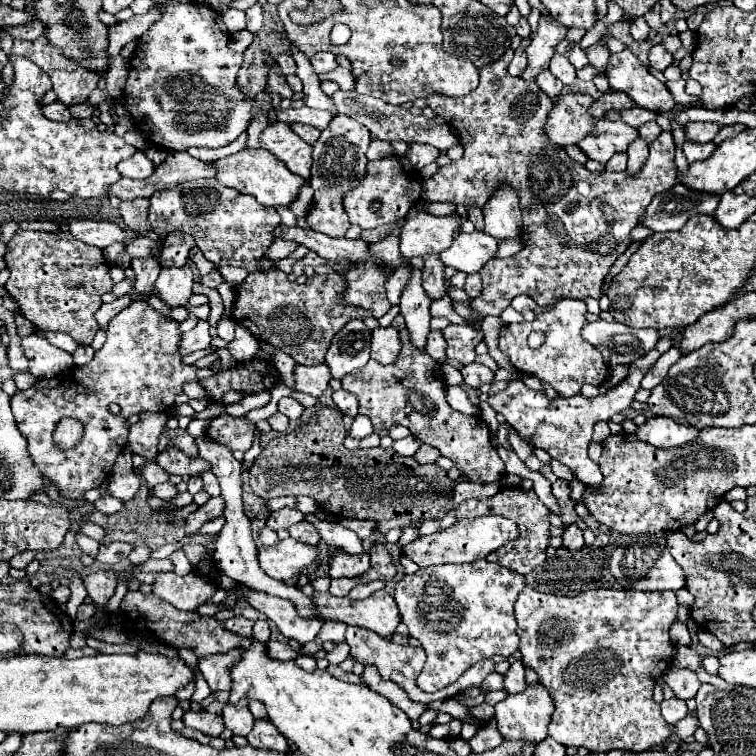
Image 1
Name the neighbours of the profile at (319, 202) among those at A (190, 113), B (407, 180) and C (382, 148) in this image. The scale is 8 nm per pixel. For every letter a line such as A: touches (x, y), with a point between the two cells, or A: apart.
A: apart
B: touches (350, 190)
C: touches (367, 149)

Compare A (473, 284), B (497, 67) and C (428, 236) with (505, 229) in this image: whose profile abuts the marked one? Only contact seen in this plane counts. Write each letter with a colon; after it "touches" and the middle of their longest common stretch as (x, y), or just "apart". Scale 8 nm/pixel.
A: apart
B: touches (518, 203)
C: apart

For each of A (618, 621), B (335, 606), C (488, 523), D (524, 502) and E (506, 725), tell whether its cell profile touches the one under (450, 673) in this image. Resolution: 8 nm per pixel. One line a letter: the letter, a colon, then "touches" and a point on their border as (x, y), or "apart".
A: touches (515, 617)
B: touches (397, 608)
C: touches (452, 562)
D: touches (505, 567)
E: apart

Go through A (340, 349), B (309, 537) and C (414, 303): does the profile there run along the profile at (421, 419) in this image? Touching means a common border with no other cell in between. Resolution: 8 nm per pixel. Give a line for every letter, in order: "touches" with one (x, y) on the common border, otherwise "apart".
A: touches (357, 369)
B: apart
C: touches (411, 341)

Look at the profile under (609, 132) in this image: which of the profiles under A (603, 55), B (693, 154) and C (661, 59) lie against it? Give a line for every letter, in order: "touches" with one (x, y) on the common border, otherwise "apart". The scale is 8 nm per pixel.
A: apart
B: apart
C: apart

